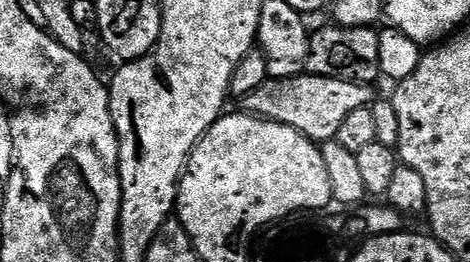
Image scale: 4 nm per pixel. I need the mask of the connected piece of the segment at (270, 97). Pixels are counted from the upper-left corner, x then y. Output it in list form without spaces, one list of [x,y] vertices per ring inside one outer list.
[[[297,75],[291,79],[267,78],[260,89],[241,96],[241,110],[248,115],[271,119],[280,125],[296,129],[304,137],[319,145],[337,140],[338,130],[344,117],[349,117],[355,109],[371,106],[375,102],[375,88],[365,83],[336,81],[332,77],[319,75]]]

